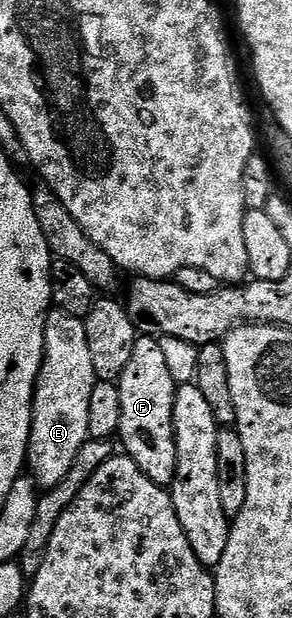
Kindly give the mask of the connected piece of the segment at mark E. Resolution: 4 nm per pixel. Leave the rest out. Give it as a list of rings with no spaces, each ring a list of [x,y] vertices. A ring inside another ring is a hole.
[[[51,309],[46,315],[44,344],[46,355],[42,358],[38,382],[34,386],[34,411],[26,465],[39,487],[48,491],[68,476],[68,468],[76,464],[76,452],[80,452],[90,438],[88,404],[98,377],[96,368],[92,368],[92,352],[88,348],[88,332],[83,319],[68,316],[68,312],[63,310]]]

